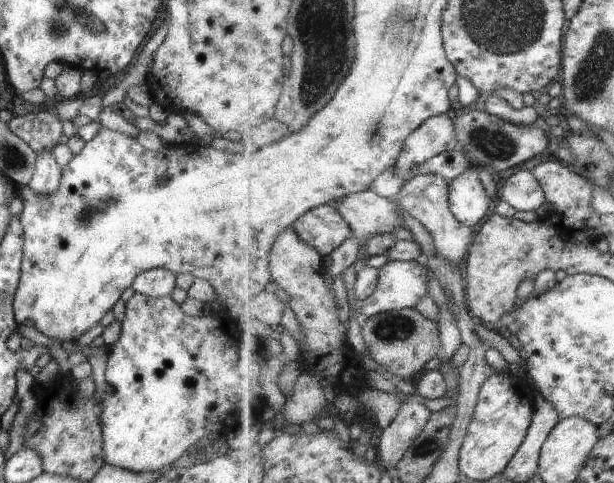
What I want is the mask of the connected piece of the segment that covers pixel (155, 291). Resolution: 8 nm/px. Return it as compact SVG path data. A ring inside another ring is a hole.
M156 267L137 274L131 282L135 293L142 293L149 297L170 295L175 286L175 274L165 268Z

